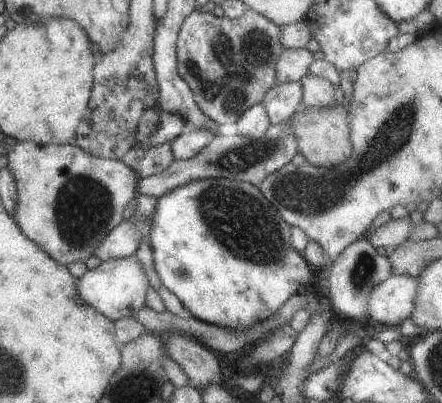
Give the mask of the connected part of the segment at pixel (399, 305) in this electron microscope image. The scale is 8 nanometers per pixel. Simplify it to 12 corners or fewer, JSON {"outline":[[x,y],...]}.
{"outline":[[386,277],[369,292],[367,316],[398,328],[412,314],[416,277]]}

